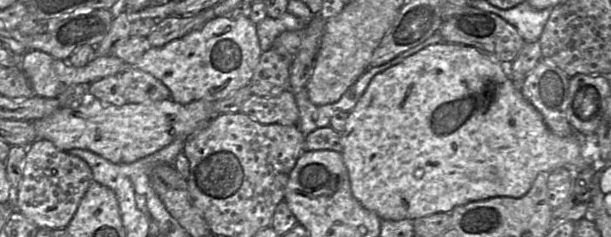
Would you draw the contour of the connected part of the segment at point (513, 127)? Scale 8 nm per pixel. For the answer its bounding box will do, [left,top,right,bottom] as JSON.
[340,42,589,220]

